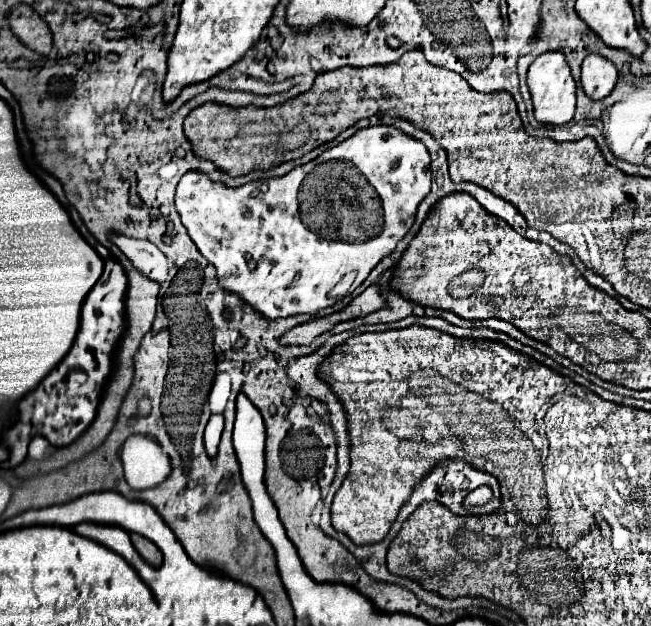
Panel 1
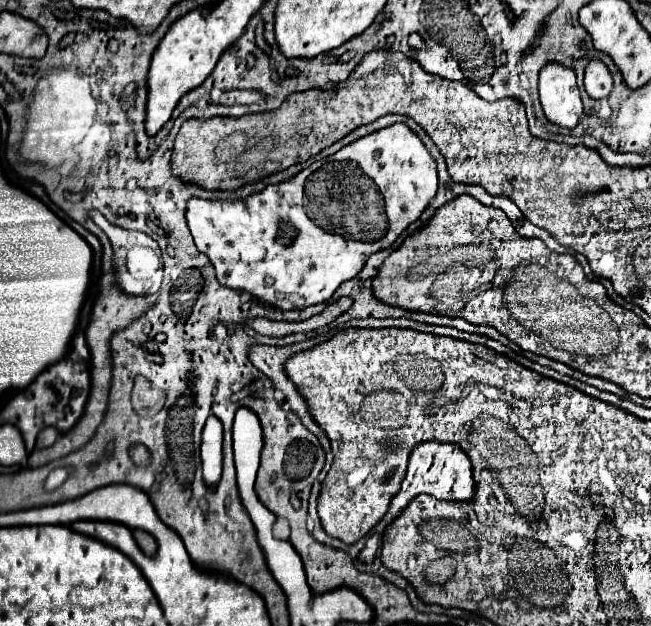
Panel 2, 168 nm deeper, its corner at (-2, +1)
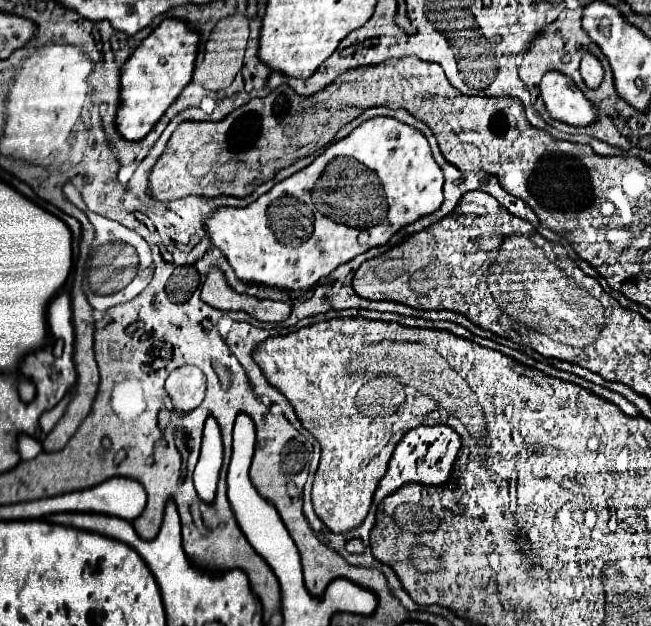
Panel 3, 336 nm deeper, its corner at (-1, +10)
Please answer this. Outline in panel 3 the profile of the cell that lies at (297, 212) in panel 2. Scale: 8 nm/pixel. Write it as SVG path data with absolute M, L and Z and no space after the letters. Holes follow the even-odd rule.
M374 117L344 139L328 145L308 167L276 183L248 207L222 207L214 211L206 219L206 231L212 243L228 257L238 279L278 289L308 289L338 265L352 261L372 247L384 245L402 227L438 211L444 201L442 185L442 169L434 161L426 137L396 119Z

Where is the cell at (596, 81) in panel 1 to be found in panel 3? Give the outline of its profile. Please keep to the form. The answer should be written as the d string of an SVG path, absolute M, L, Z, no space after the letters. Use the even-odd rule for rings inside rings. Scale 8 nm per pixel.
M586 53L586 55L582 57L580 75L582 75L582 79L584 79L584 83L586 83L588 89L596 89L596 87L602 83L604 71L602 71L600 61L598 61L592 53Z

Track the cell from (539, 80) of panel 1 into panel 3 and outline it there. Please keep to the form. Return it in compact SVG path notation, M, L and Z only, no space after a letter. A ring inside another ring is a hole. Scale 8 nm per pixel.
M546 73L540 83L540 93L552 119L572 127L588 127L598 121L596 107L564 73Z

